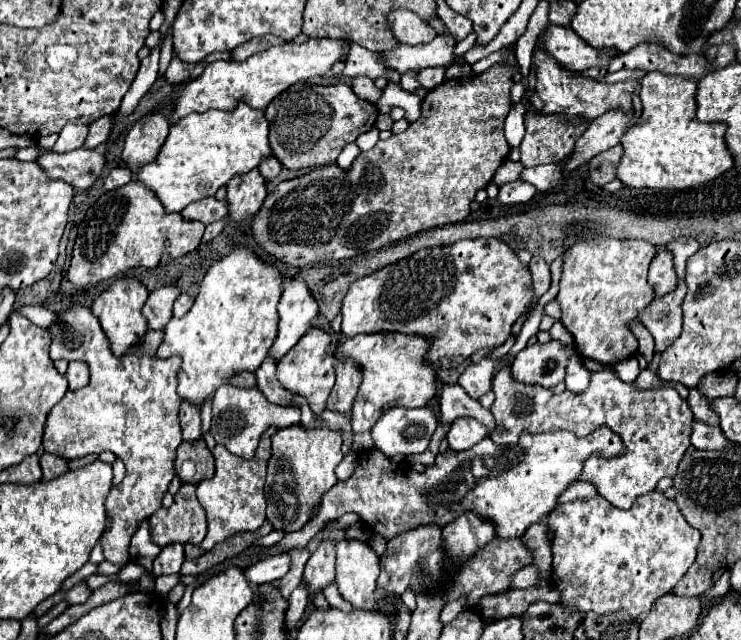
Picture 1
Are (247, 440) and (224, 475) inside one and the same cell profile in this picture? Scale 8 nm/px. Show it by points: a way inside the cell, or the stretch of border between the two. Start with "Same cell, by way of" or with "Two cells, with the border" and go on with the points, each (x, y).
Two cells, with the border (217, 444), (224, 445), (224, 448), (227, 448), (237, 457), (252, 459), (263, 433), (269, 427), (275, 426), (276, 428)

